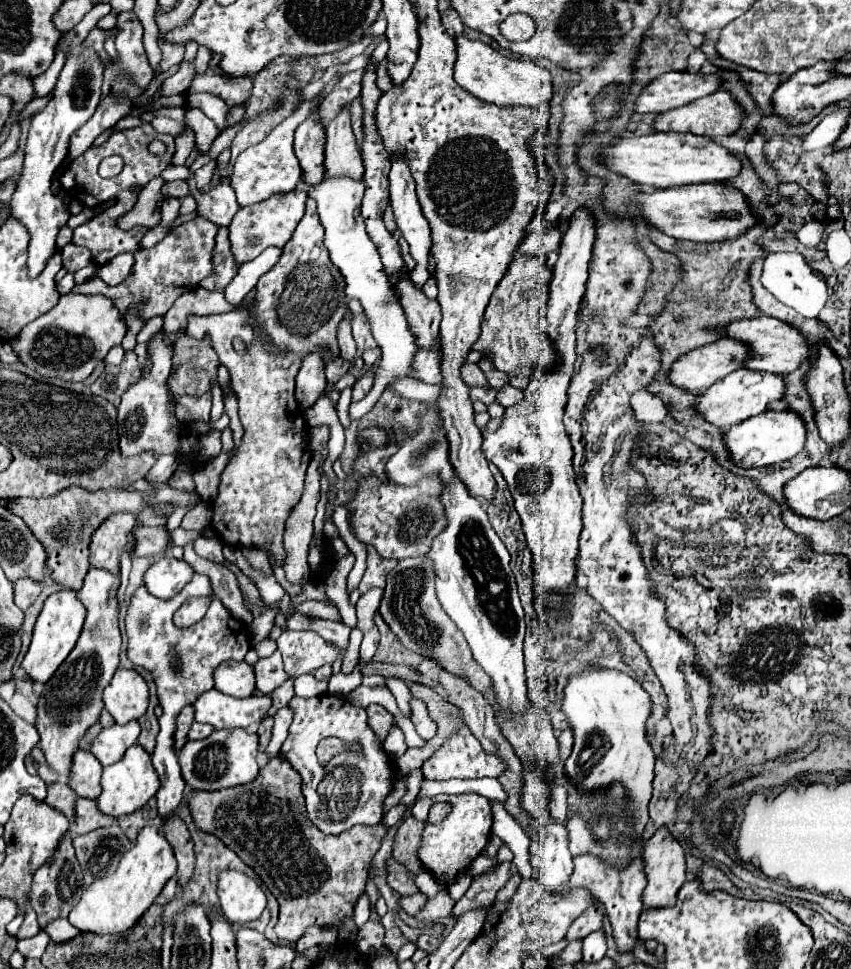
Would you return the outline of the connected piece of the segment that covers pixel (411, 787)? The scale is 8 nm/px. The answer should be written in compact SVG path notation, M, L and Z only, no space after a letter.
M416 768L412 770L408 776L406 776L406 794L402 796L400 804L404 804L407 807L407 811L412 806L414 800L416 800L416 794L420 790L420 782L422 782L422 772Z

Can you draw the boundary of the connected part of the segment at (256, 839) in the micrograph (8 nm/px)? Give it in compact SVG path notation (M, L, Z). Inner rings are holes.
M280 756L272 758L264 768L260 768L256 780L250 784L232 786L216 792L194 790L188 798L188 806L198 830L220 838L230 850L240 856L242 862L246 862L260 876L264 886L276 896L280 904L280 918L274 932L280 940L286 942L298 942L308 926L332 928L354 914L354 906L366 888L372 856L376 854L376 850L380 848L380 840L388 832L382 824L354 826L340 836L326 836L316 830L306 818L302 780L298 778L298 772L290 770L290 764Z

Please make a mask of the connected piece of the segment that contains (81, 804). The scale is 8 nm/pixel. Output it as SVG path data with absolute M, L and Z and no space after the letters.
M78 798L76 808L74 808L74 824L72 824L70 832L72 834L86 834L90 830L110 826L110 822L114 822L114 818L106 818L106 814L98 814L94 800Z

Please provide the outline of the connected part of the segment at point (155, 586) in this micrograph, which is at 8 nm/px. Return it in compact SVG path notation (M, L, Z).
M164 556L146 570L144 586L152 596L168 600L190 582L190 574L194 574L194 570L184 560Z

